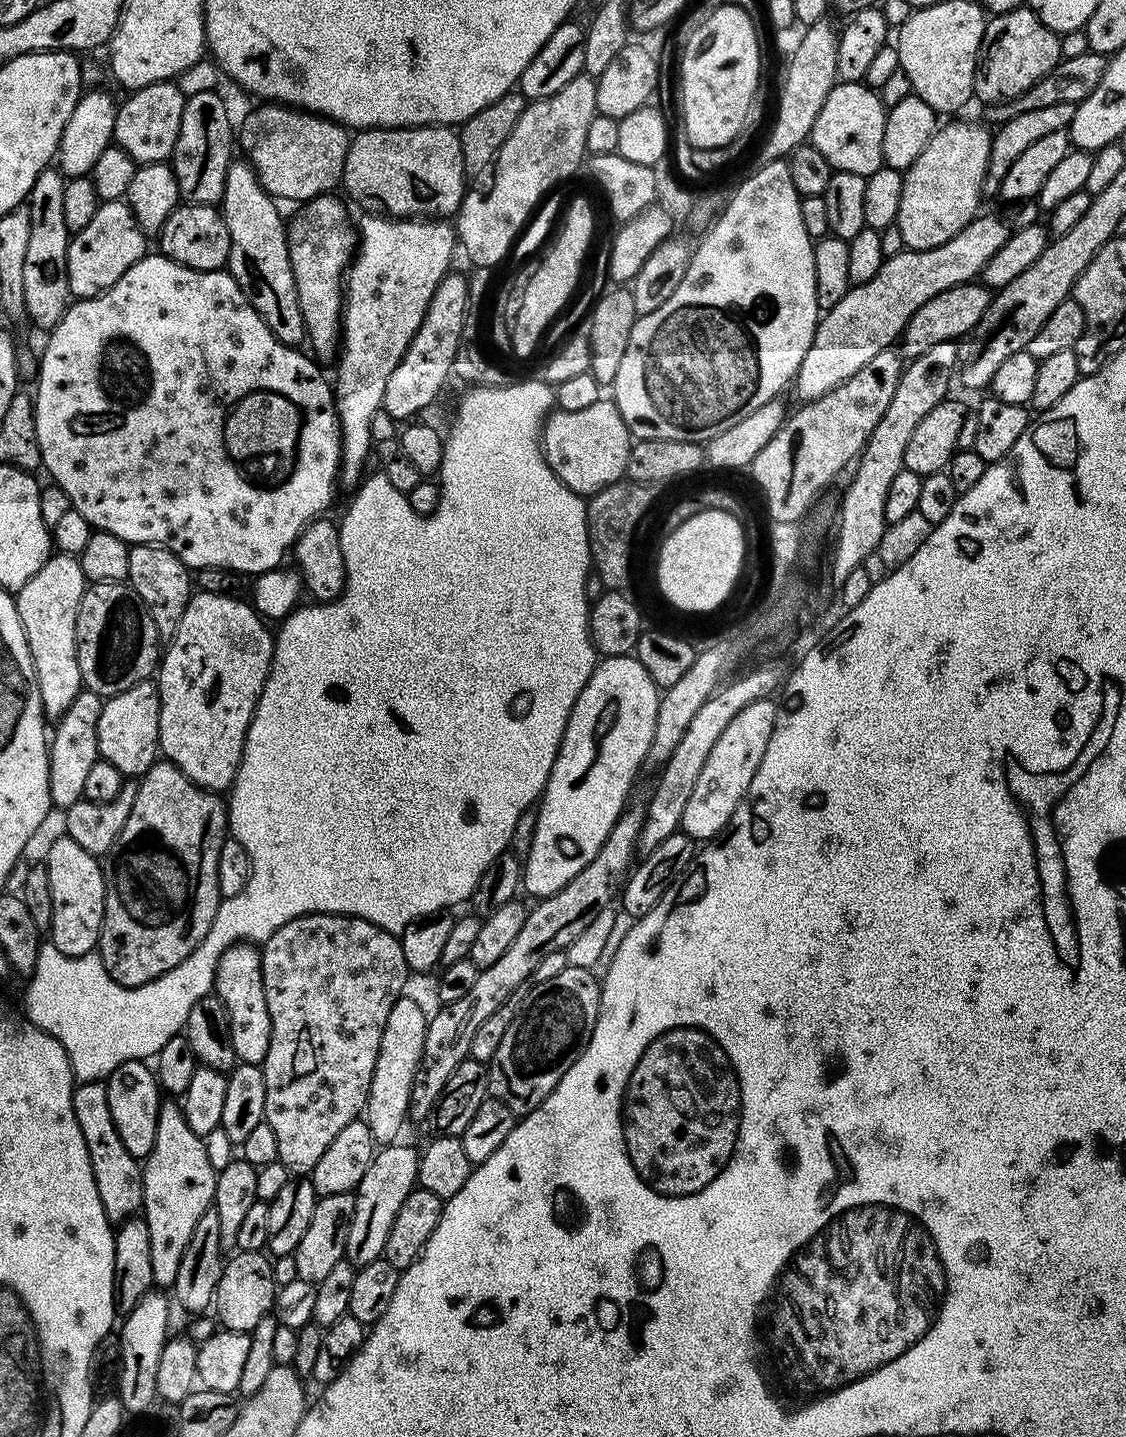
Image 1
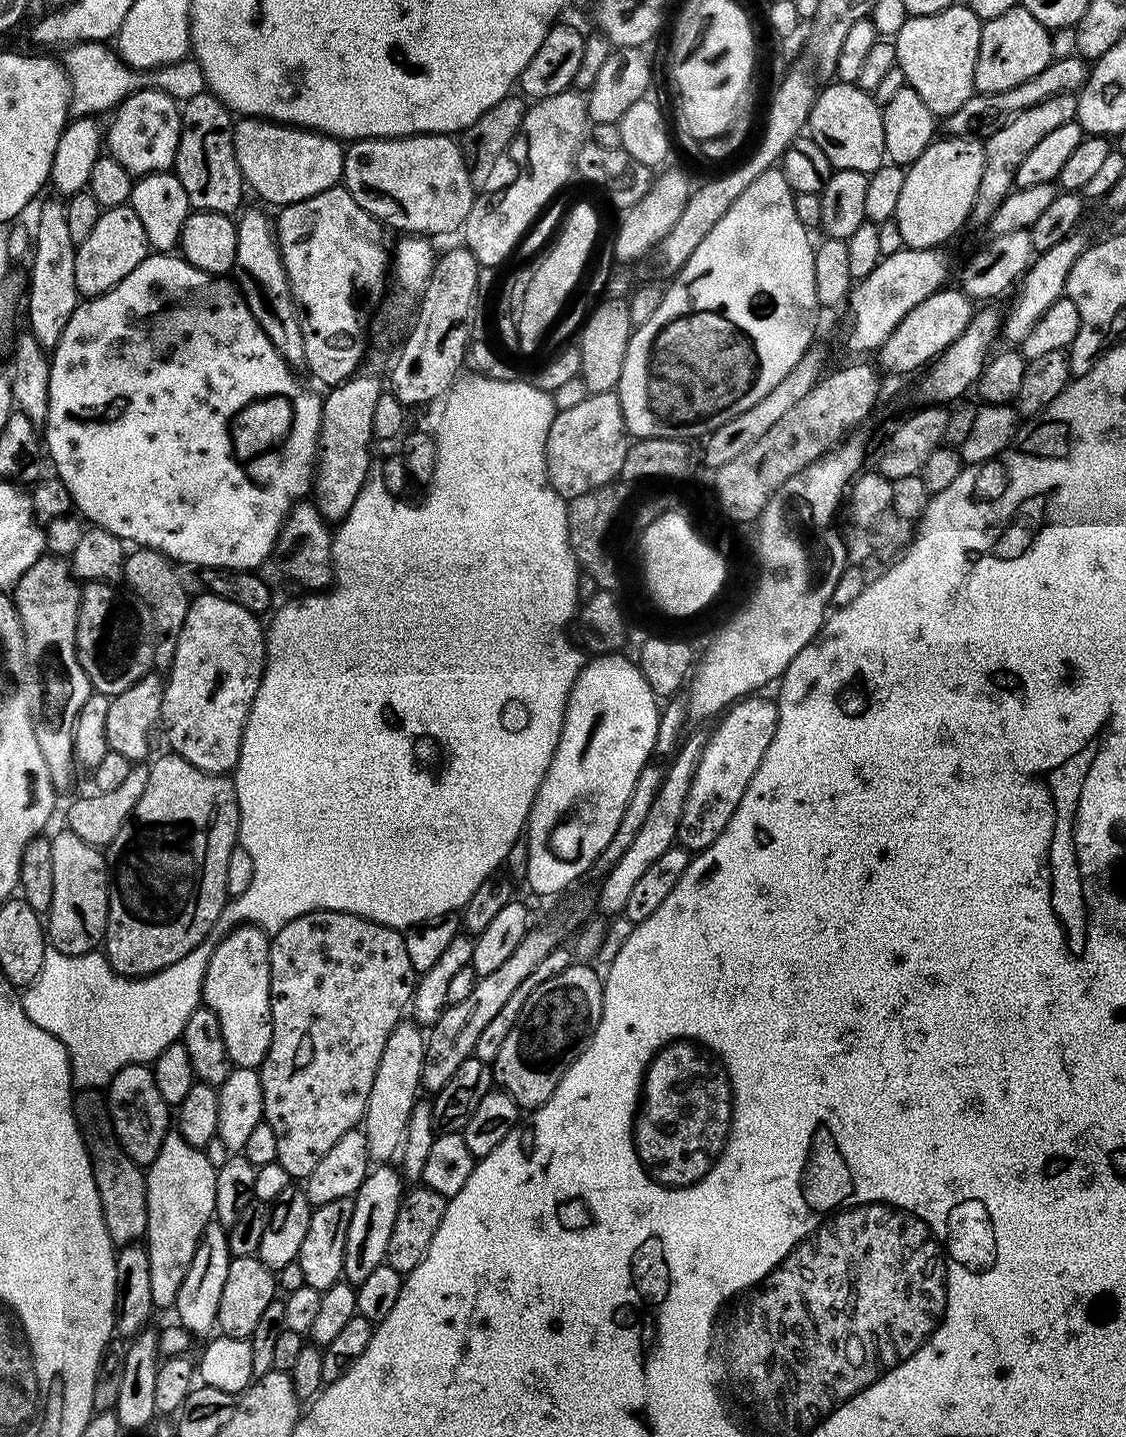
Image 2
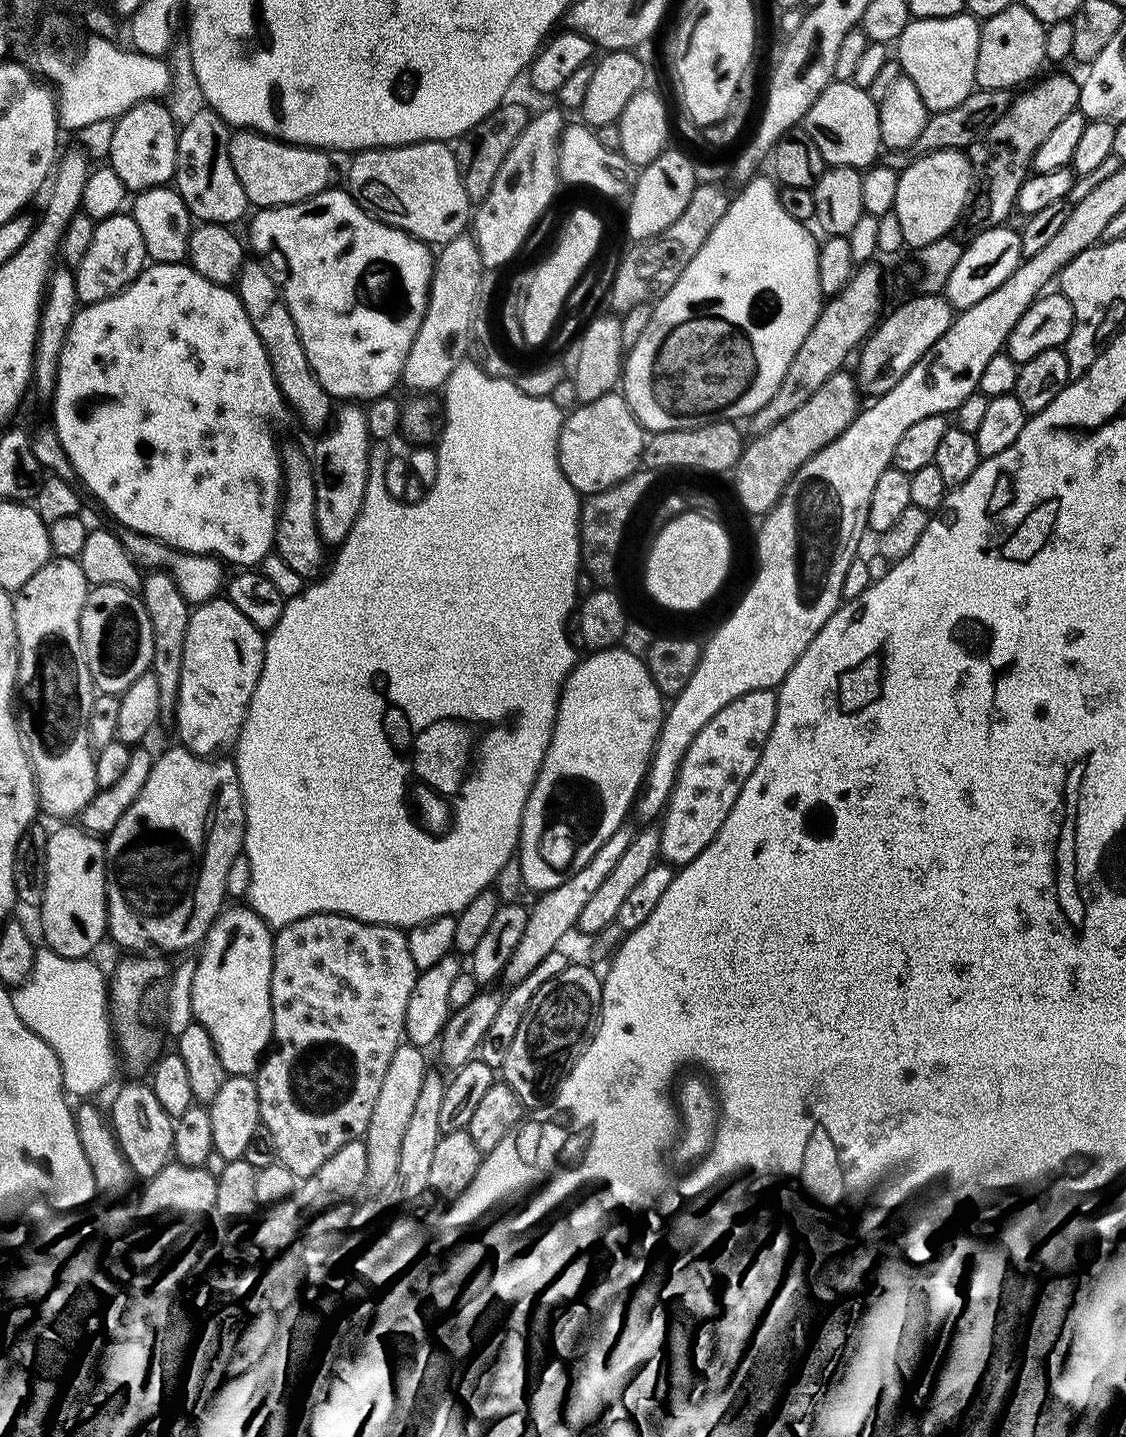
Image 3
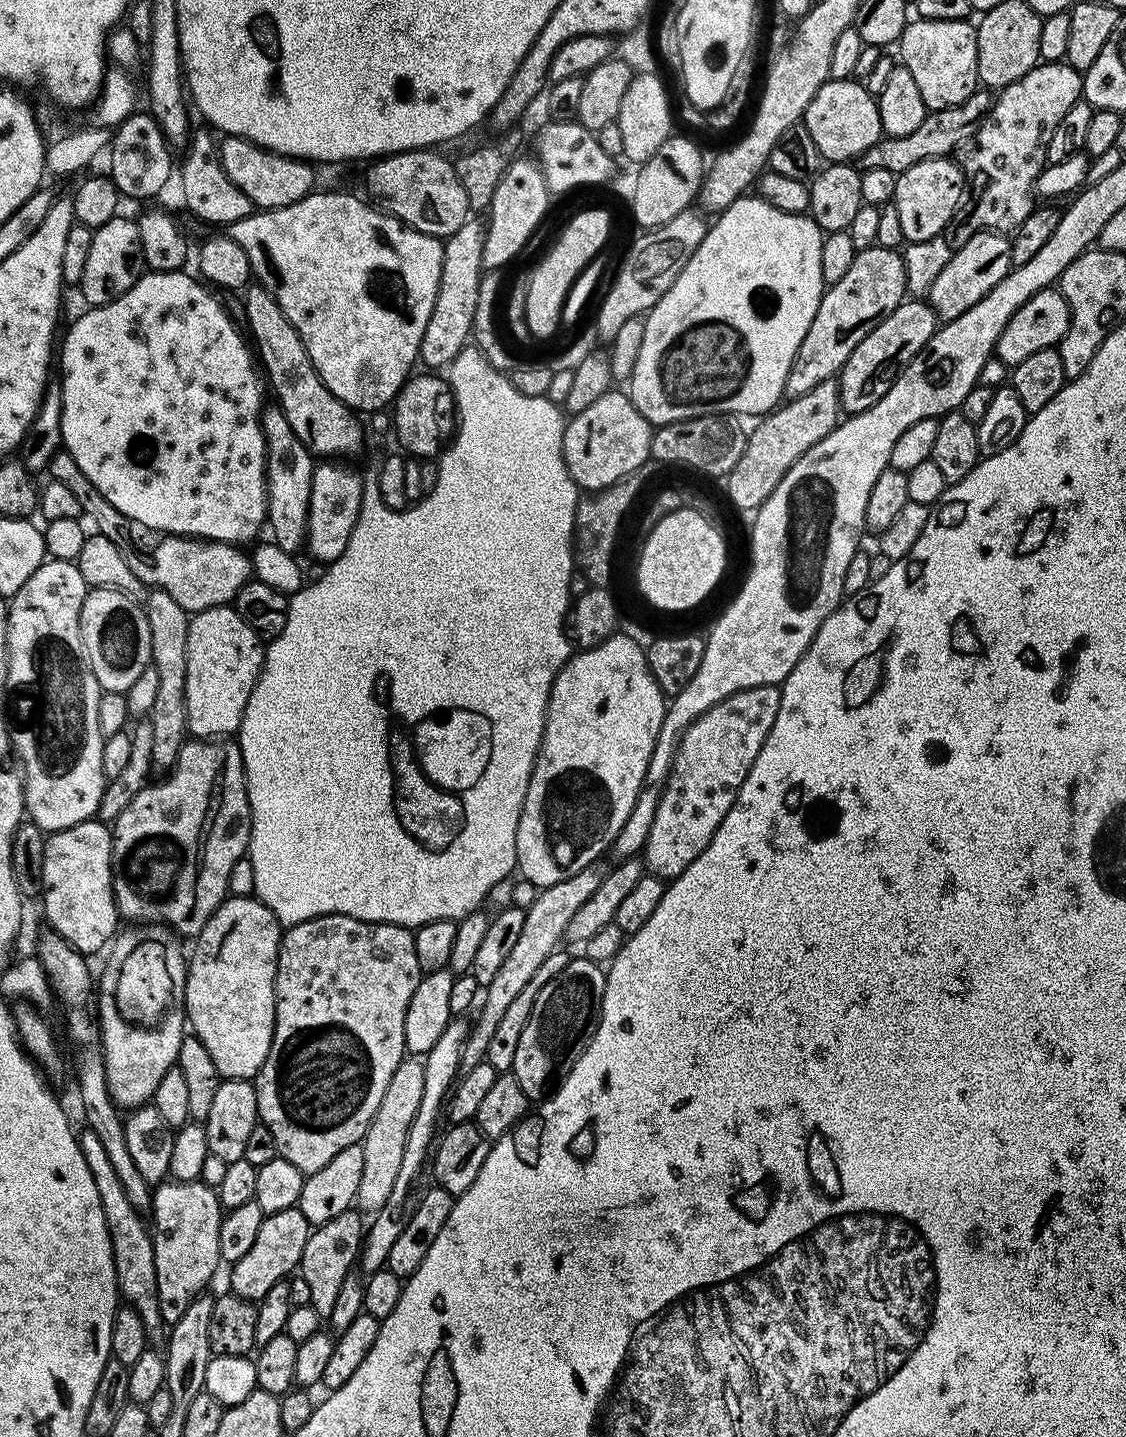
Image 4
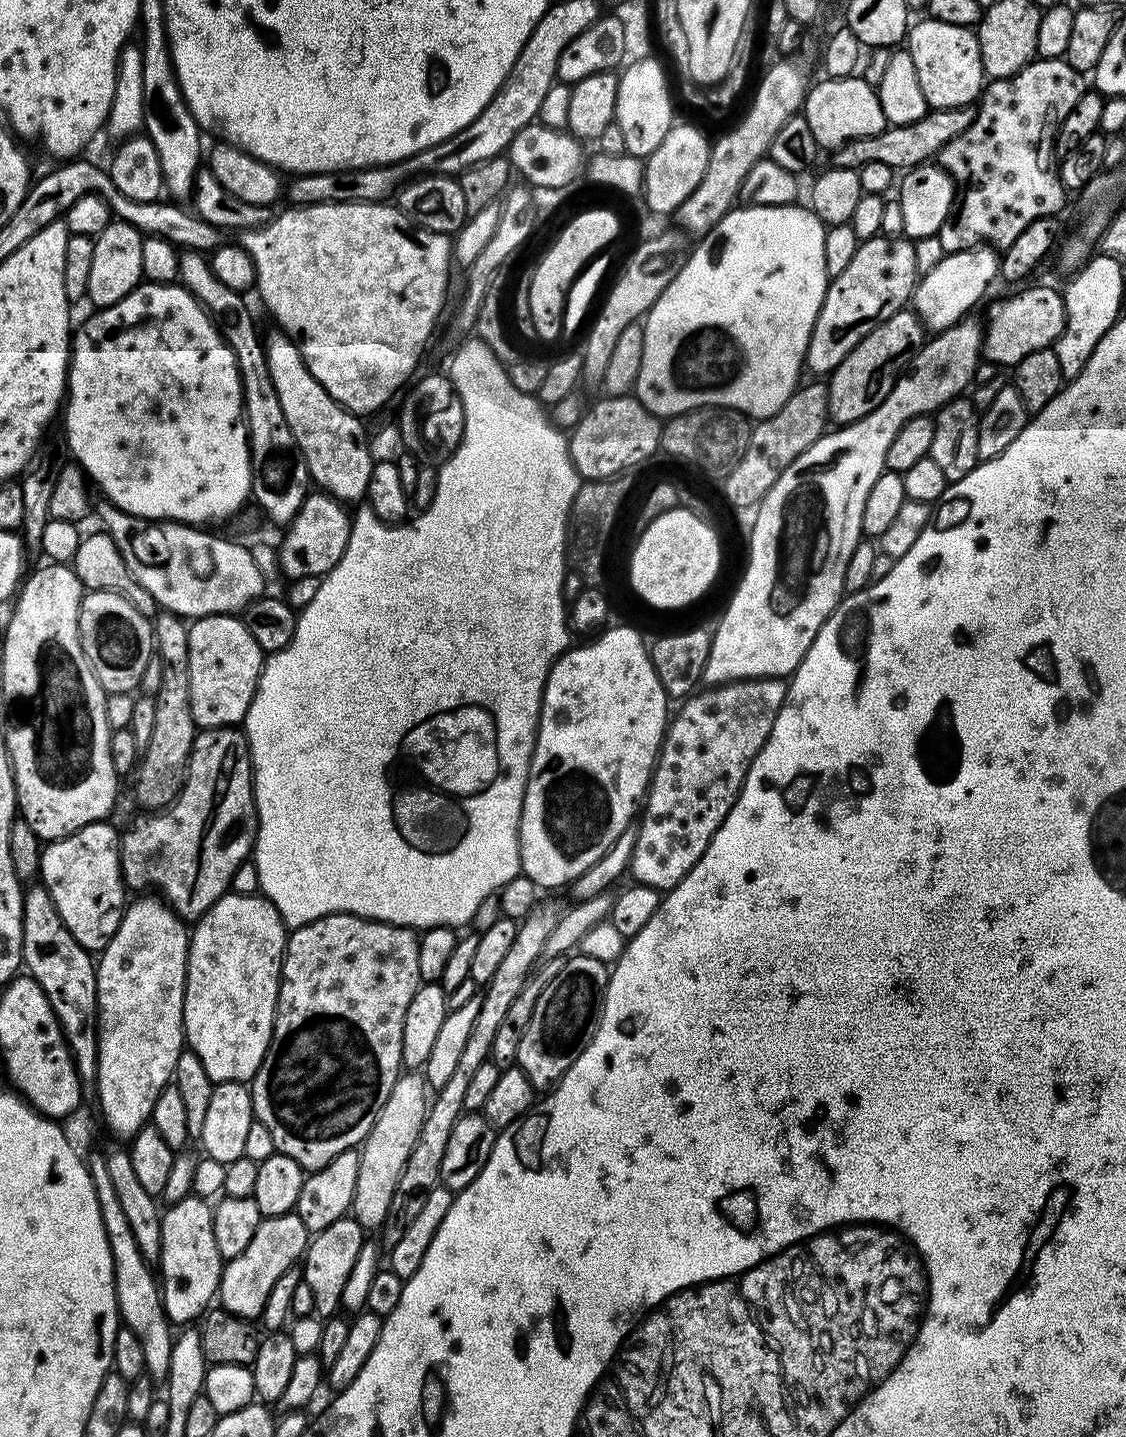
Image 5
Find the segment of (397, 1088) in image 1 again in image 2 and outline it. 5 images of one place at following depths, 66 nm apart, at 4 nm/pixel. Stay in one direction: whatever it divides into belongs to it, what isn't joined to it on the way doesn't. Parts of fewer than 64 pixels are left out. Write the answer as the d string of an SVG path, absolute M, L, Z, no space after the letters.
M415 1023L400 1024L393 1032L385 1035L382 1045L382 1062L378 1062L378 1074L374 1074L368 1085L368 1111L364 1113L362 1131L368 1139L368 1155L373 1161L388 1162L388 1160L399 1153L404 1142L404 1131L408 1125L408 1119L415 1106L418 1093L422 1085L420 1075L422 1074L422 1062L424 1061L425 1033Z

